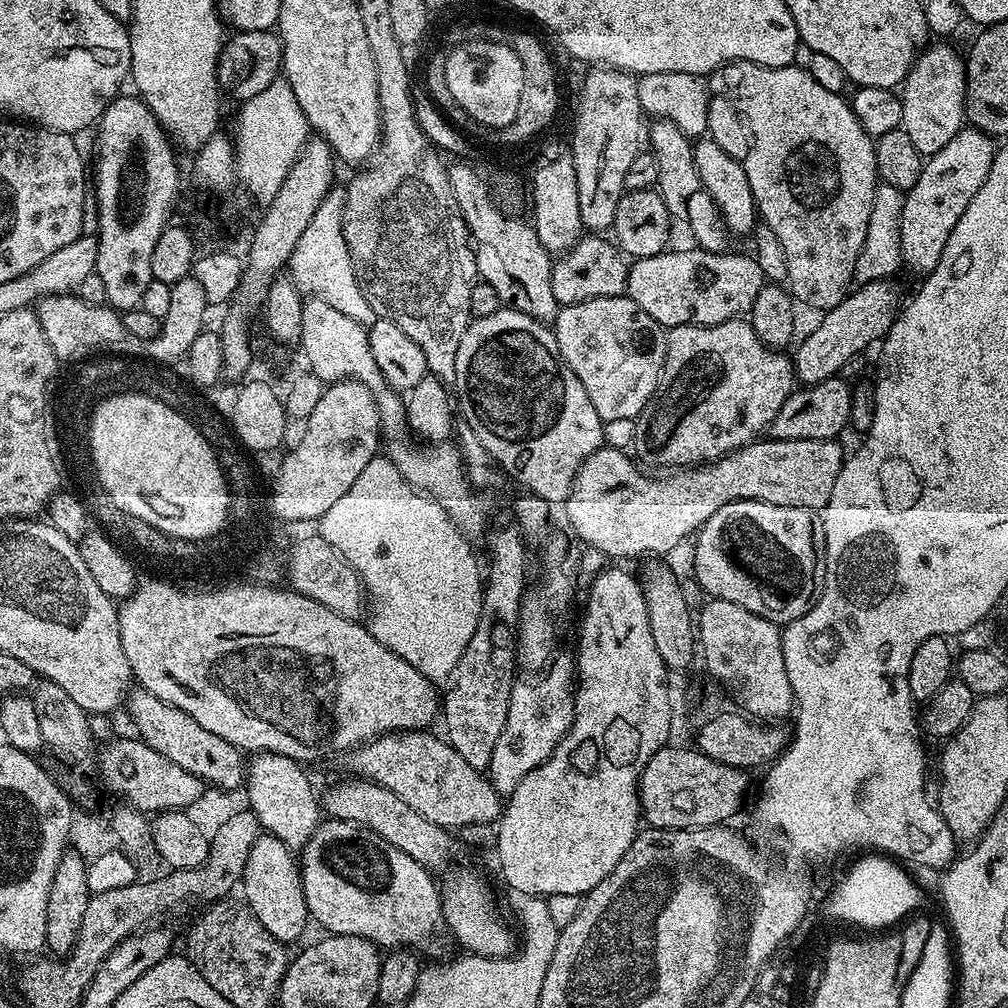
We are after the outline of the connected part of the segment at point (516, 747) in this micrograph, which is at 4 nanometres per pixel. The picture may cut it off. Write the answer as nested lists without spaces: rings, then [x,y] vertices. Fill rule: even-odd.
[[[571,655],[559,656],[549,663],[539,678],[521,679],[512,685],[506,726],[494,746],[494,754],[486,769],[488,779],[501,798],[511,796],[518,782],[522,782],[522,778],[526,778],[530,770],[542,766],[542,762],[550,758],[550,754],[556,749],[558,742],[562,742],[574,722],[574,660]]]

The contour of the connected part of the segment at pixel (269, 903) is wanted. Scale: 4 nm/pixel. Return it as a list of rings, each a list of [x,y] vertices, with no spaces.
[[[262,834],[256,839],[254,846],[250,846],[250,858],[246,858],[246,866],[244,867],[242,877],[242,889],[243,888],[243,899],[248,904],[250,910],[257,916],[259,922],[262,922],[266,930],[268,930],[274,938],[283,942],[296,940],[303,934],[304,927],[310,924],[297,857],[294,855],[293,849],[285,846],[276,836]]]

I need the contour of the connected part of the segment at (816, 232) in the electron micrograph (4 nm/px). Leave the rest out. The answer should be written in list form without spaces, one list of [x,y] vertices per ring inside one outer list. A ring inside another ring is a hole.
[[[734,60],[722,65],[721,68],[717,68],[706,80],[710,97],[708,101],[708,132],[716,138],[720,138],[720,135],[736,136],[739,132],[744,135],[744,140],[748,143],[744,148],[744,156],[742,155],[744,173],[750,182],[750,190],[756,199],[756,211],[759,219],[782,242],[783,253],[786,254],[787,269],[789,270],[787,287],[801,305],[804,303],[808,308],[827,310],[838,306],[838,302],[846,299],[850,289],[853,287],[852,280],[854,281],[856,276],[858,254],[862,250],[862,242],[866,242],[866,226],[870,222],[870,210],[874,206],[874,194],[878,183],[876,175],[876,145],[873,137],[868,136],[866,130],[862,130],[862,122],[858,122],[858,118],[854,118],[851,103],[845,97],[843,100],[834,89],[827,88],[822,81],[815,80],[807,72],[808,70],[804,66],[767,68],[761,64],[746,62],[745,60]]]

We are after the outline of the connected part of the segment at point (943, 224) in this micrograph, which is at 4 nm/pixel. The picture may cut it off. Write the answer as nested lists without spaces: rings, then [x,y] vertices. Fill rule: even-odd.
[[[965,126],[942,150],[938,150],[938,154],[924,160],[918,182],[907,189],[902,206],[900,241],[905,269],[917,272],[917,277],[923,278],[938,266],[938,258],[942,258],[946,242],[950,242],[950,230],[958,226],[958,218],[966,214],[966,206],[974,202],[974,194],[982,190],[982,182],[986,182],[986,174],[990,174],[996,150],[997,145],[988,133]]]

